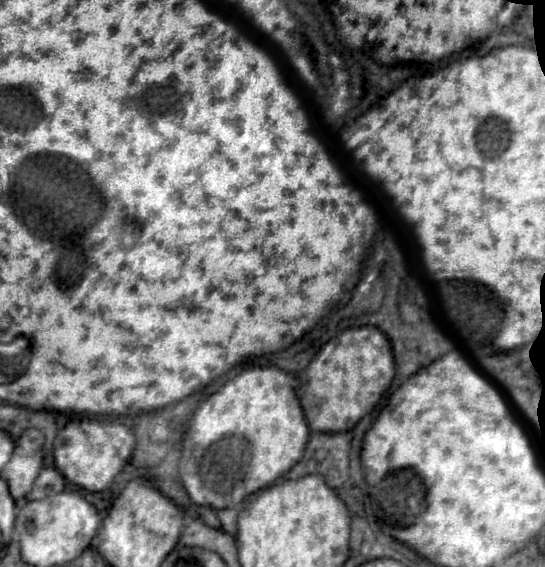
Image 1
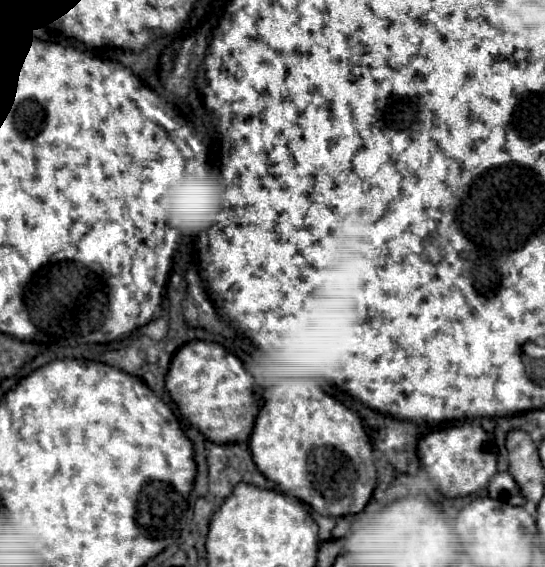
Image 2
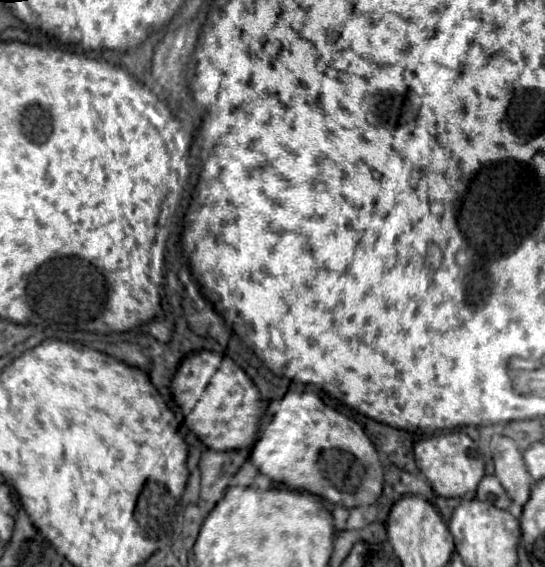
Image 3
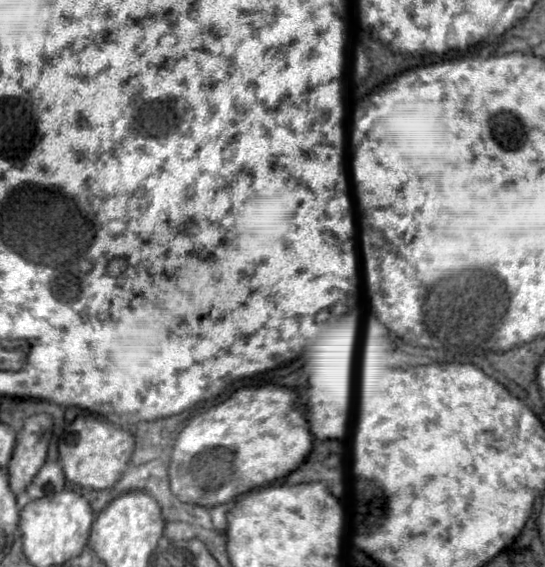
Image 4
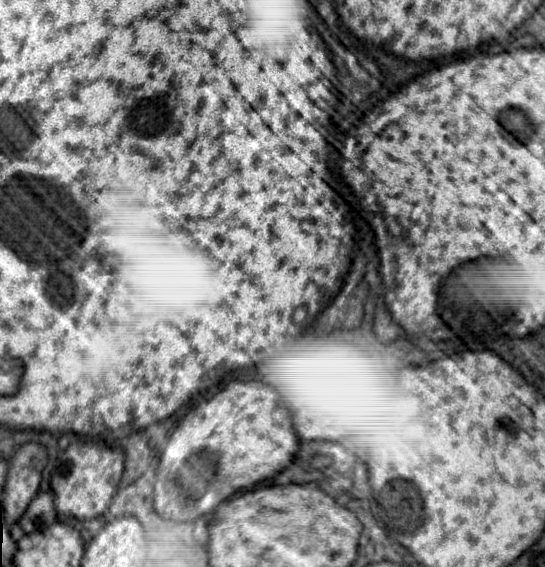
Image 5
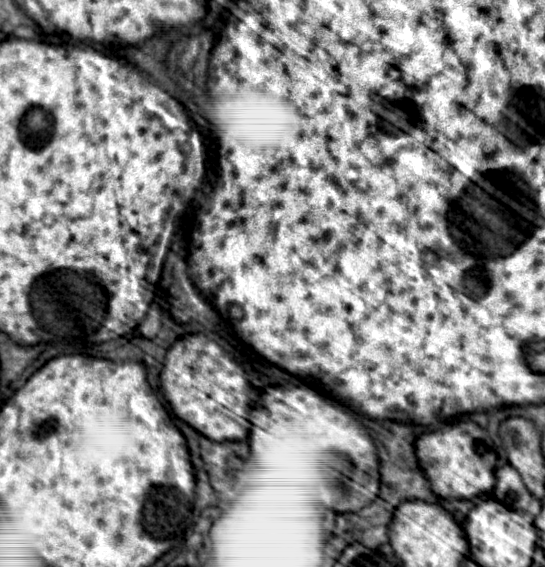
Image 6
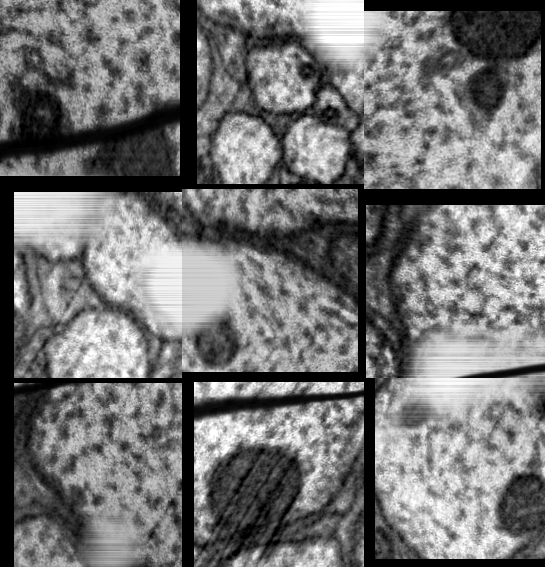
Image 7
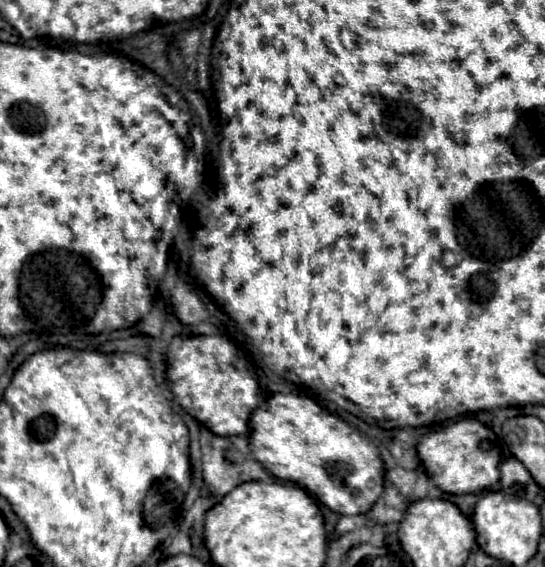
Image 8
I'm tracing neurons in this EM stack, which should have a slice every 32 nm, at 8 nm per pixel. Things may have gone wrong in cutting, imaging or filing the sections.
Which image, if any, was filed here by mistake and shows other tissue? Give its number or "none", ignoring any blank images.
none

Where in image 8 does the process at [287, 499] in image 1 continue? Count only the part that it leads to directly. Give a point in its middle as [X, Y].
[263, 537]

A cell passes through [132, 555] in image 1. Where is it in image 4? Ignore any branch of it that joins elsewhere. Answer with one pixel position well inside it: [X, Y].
[123, 534]

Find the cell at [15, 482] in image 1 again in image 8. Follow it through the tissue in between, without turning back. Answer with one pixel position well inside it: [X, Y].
[528, 437]

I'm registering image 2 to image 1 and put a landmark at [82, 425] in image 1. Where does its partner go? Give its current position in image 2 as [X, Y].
[469, 431]

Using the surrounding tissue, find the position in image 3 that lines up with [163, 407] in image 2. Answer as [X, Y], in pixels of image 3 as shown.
[167, 409]

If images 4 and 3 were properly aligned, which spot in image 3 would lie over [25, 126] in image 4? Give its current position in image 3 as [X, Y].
[516, 111]

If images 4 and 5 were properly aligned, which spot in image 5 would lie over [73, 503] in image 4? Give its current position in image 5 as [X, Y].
[65, 534]

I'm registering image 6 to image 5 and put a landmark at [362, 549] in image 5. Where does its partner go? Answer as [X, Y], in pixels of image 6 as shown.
[209, 557]

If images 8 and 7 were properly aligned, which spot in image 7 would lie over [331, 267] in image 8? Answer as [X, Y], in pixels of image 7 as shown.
[154, 453]

